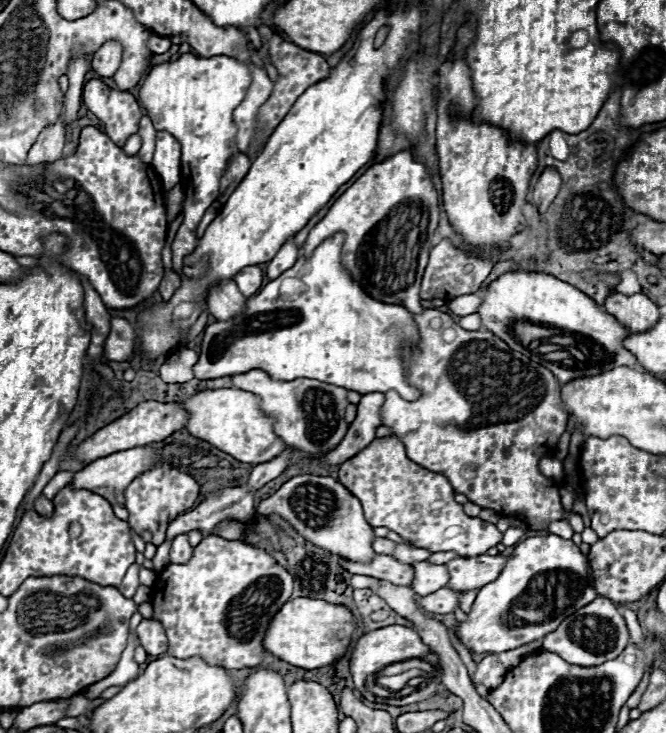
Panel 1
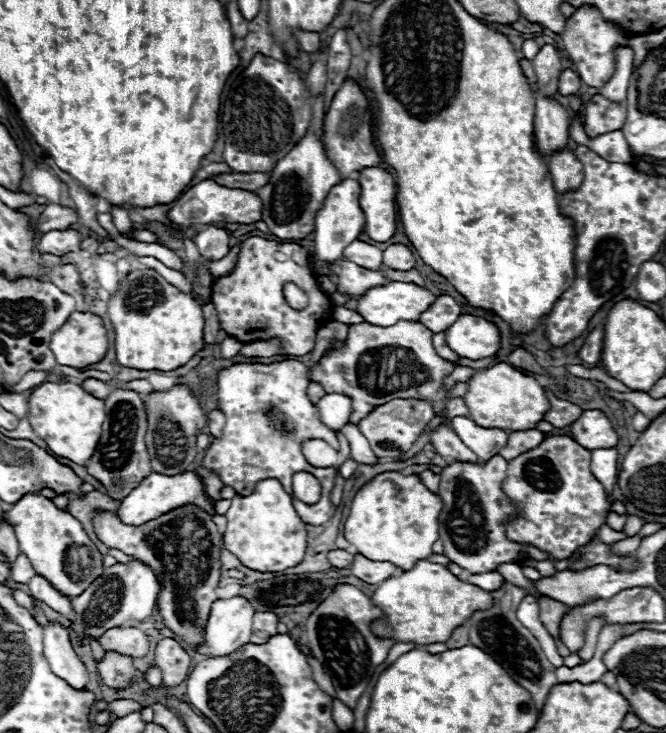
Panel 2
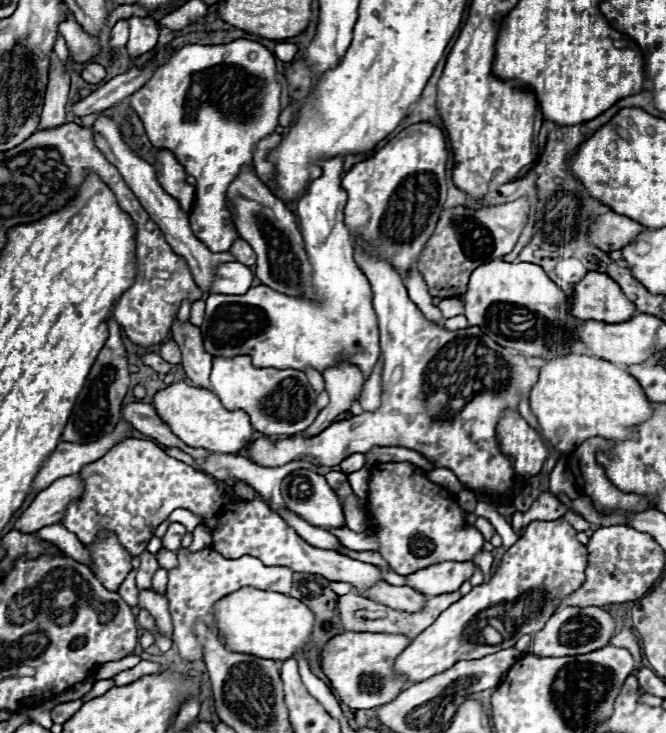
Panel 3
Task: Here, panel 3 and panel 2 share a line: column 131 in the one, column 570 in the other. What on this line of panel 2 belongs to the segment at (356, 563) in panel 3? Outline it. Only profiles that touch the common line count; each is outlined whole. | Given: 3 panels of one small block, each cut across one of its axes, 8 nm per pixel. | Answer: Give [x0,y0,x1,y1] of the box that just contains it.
[504,436,606,562]

